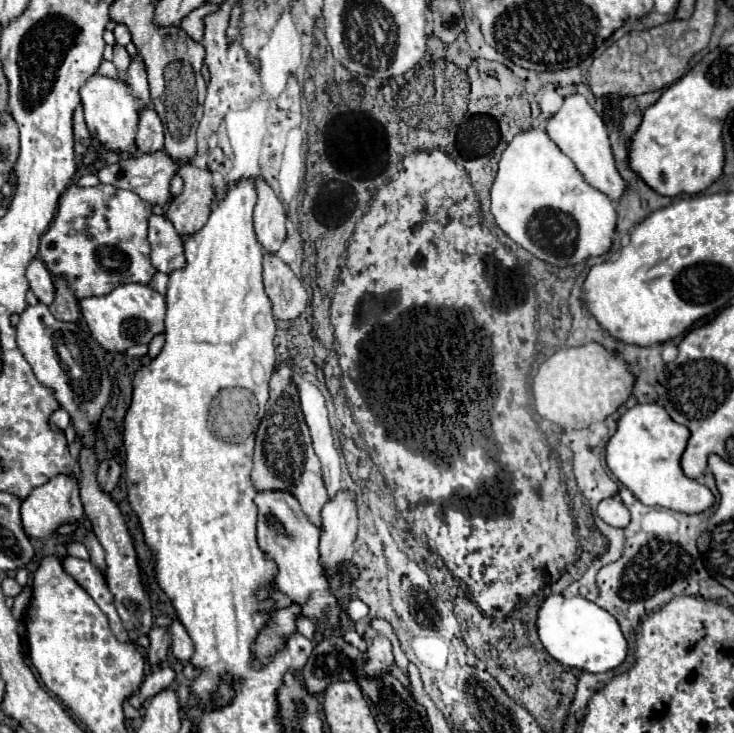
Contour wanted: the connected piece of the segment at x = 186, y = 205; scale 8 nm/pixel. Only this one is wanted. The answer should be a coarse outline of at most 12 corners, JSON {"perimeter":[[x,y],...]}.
{"perimeter":[[184,164],[184,190],[166,218],[180,236],[198,232],[214,202],[212,174]]}

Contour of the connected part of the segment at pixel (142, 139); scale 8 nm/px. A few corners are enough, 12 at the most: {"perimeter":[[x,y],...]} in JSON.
{"perimeter":[[152,108],[140,114],[136,146],[144,154],[164,148],[164,128]]}

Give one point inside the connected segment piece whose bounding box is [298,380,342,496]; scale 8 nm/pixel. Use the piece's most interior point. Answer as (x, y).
(313, 403)

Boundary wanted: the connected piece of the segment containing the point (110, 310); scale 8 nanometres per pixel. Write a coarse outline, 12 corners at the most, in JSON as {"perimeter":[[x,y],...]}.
{"perimeter":[[144,284],[82,298],[92,336],[126,352],[164,332],[166,300]]}

